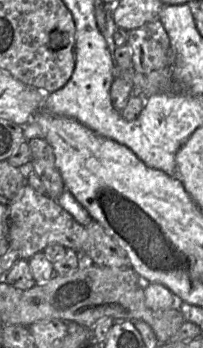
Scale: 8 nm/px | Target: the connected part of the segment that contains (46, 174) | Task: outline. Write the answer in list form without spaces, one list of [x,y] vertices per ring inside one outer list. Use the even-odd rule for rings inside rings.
[[[34,138],[29,142],[33,150],[31,157],[33,172],[41,179],[46,195],[57,200],[64,192],[65,184],[56,165],[54,150],[42,138]]]

